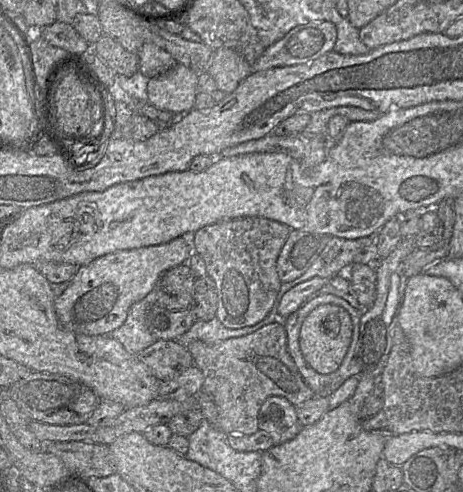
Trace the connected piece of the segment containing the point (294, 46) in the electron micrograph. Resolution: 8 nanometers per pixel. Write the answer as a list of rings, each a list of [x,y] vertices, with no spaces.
[[[314,21],[292,29],[253,63],[253,72],[275,67],[294,66],[311,62],[334,49],[336,26],[328,21]]]

